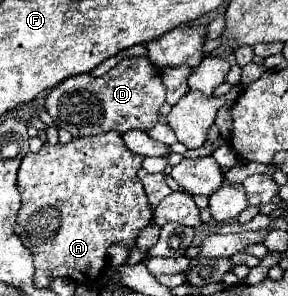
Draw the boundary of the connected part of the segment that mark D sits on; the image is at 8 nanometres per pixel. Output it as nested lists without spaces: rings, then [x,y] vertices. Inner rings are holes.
[[[126,57],[102,77],[74,75],[56,85],[46,95],[46,111],[58,129],[66,129],[72,137],[102,135],[108,131],[126,133],[130,129],[148,131],[158,121],[158,109],[166,101],[162,75],[146,57]]]

